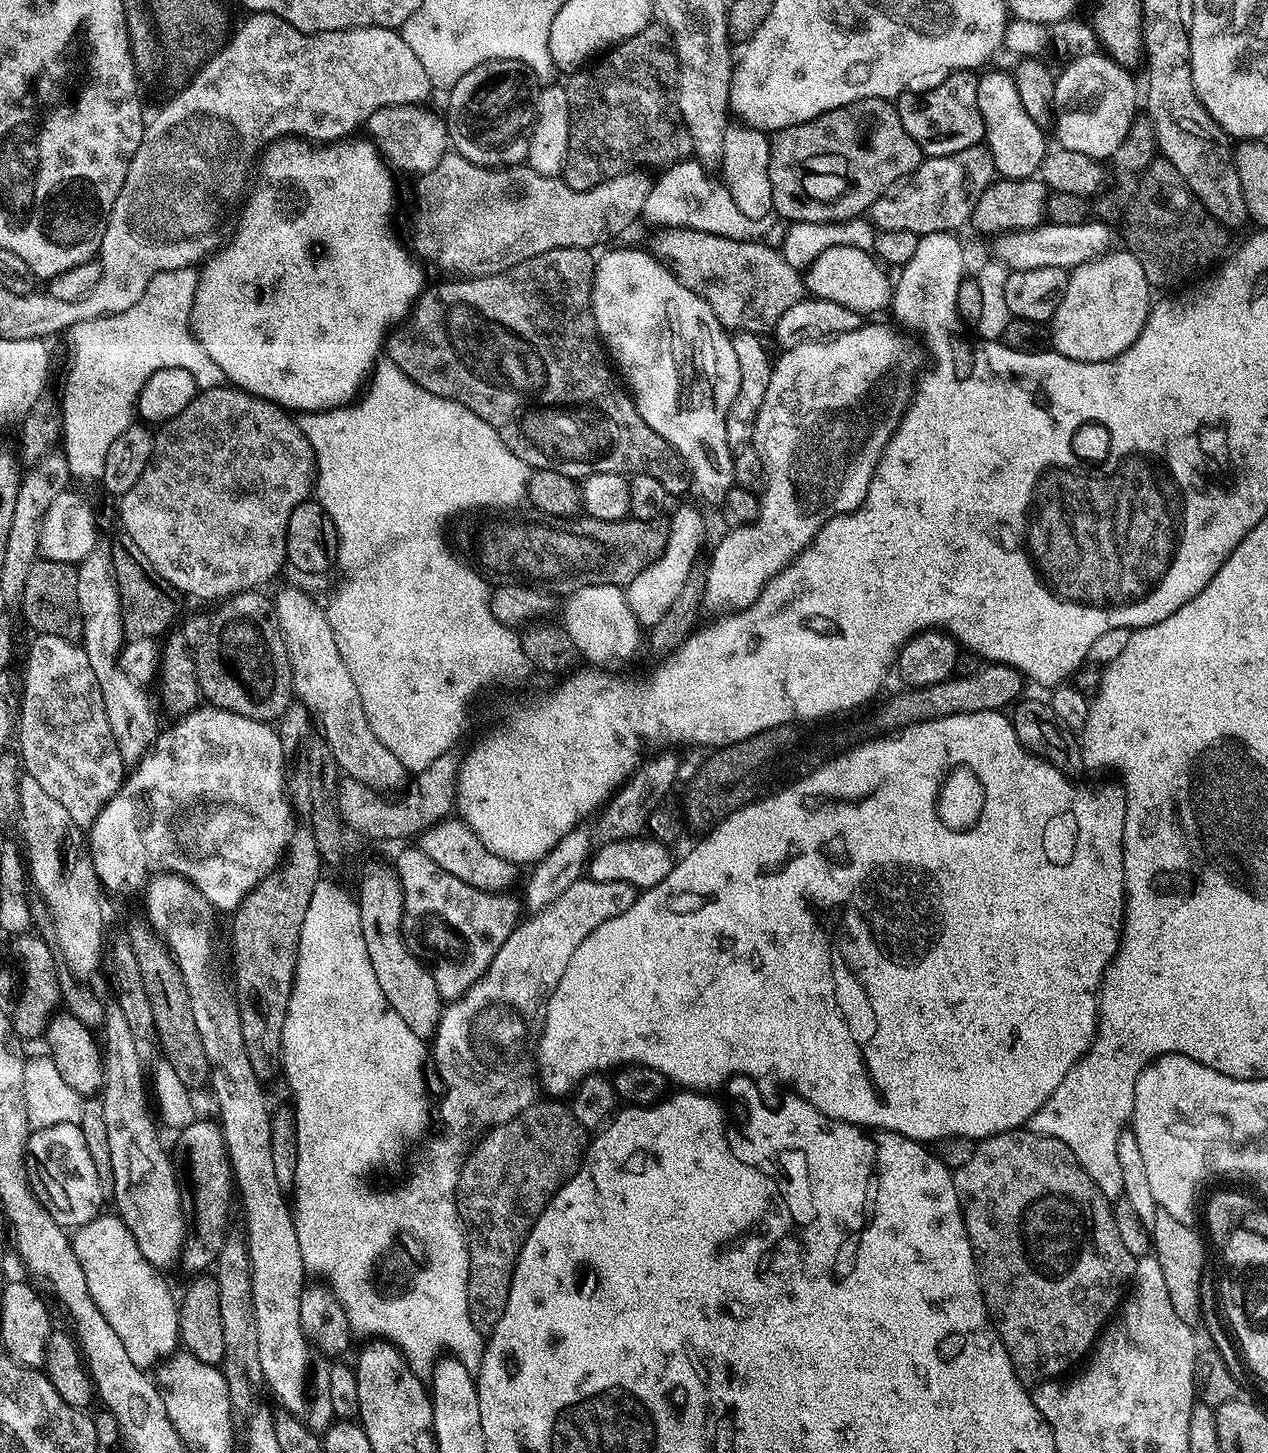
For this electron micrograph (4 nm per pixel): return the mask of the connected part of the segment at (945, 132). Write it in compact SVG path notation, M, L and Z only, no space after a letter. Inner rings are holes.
M975 71L955 72L933 83L933 88L921 96L915 96L915 91L909 90L895 97L898 118L906 134L918 142L925 157L957 154L984 140L982 110L978 110L979 81L980 76Z

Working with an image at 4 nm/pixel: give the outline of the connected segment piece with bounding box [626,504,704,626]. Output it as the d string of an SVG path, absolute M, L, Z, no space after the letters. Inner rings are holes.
M684 504L676 513L671 513L672 521L668 524L668 541L663 541L662 551L651 564L646 565L634 579L626 585L628 605L642 626L651 626L660 621L662 616L674 606L678 594L693 576L696 559L700 556L700 547L704 544L704 516L696 508Z

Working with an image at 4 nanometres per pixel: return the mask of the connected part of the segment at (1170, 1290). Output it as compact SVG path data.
M1156 1211L1154 1222L1150 1226L1150 1248L1162 1266L1162 1275L1166 1282L1166 1294L1170 1294L1170 1303L1174 1305L1174 1314L1182 1322L1195 1325L1202 1316L1201 1287L1204 1276L1204 1244L1200 1241L1199 1231L1195 1227L1184 1226L1170 1214Z

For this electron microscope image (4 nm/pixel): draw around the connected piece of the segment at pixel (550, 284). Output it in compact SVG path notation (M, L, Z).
M555 248L554 250L546 250L546 254L538 254L534 258L526 258L526 262L518 262L518 266L514 266L505 272L499 272L493 276L473 276L471 278L452 278L449 284L440 284L437 288L432 286L425 287L420 297L412 305L411 312L395 325L389 331L386 337L386 356L387 359L394 362L394 366L398 366L398 370L402 370L402 374L406 374L406 378L410 378L418 386L422 386L422 390L426 390L430 394L434 394L438 398L446 398L458 402L462 406L466 406L466 410L470 410L474 414L478 414L478 418L482 418L482 422L486 422L486 426L494 426L494 430L498 434L498 438L502 438L502 442L506 442L506 446L510 446L510 450L514 450L514 454L518 454L518 458L522 458L522 462L526 462L528 467L535 470L554 470L558 474L566 474L573 478L583 478L589 476L591 472L622 472L625 474L650 474L650 478L658 478L658 482L662 482L662 486L666 486L669 497L676 498L684 491L689 491L690 477L688 469L685 468L682 458L672 447L666 442L666 438L662 438L662 434L654 434L654 430L650 430L650 426L646 426L646 422L642 422L642 414L638 414L636 409L636 401L632 399L627 387L618 379L617 373L614 371L613 365L610 363L610 357L601 341L600 331L596 325L596 319L592 313L592 283L594 282L594 274L596 273L596 260L593 253L587 248Z

